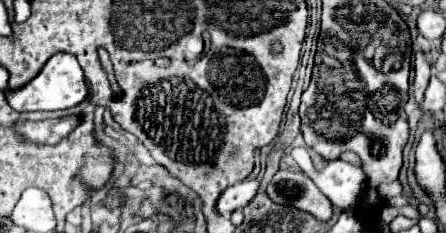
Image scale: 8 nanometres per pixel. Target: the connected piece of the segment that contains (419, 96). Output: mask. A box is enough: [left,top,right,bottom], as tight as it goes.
[414,53,430,105]

